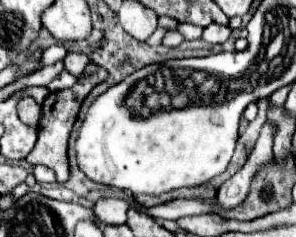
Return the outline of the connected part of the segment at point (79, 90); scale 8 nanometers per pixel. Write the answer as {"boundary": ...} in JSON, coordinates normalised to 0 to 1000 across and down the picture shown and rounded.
{"boundary":[[[334,291],[307,333],[267,333],[240,376],[213,376],[199,392],[172,392],[152,435],[145,435],[145,494],[132,511],[132,578],[125,603],[111,620],[111,637],[84,662],[84,679],[98,679],[105,696],[152,696],[172,705],[193,738],[199,772],[220,772],[233,755],[233,671],[226,671],[226,595],[247,544],[247,519],[267,485],[274,435],[280,418],[301,401],[301,384],[355,342],[355,291]]]}

